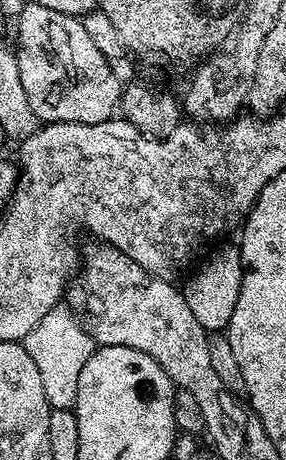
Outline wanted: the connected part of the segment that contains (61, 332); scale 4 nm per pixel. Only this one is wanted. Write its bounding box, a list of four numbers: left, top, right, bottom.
[24,307,96,410]

